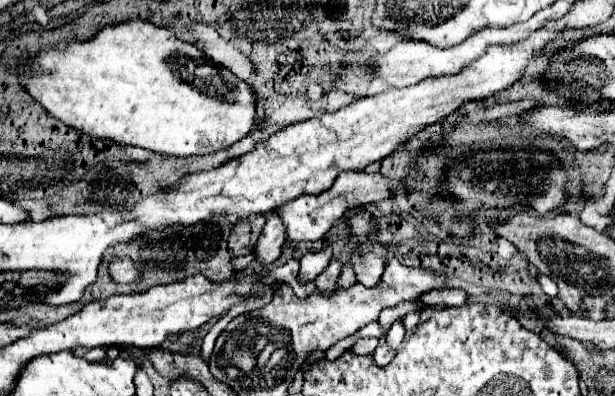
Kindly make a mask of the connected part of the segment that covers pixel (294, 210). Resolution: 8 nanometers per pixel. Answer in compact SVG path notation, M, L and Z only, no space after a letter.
M343 171L335 179L335 183L317 195L301 195L299 199L293 199L291 203L285 203L283 207L277 207L279 215L283 217L283 223L287 227L287 239L289 241L317 241L321 239L333 221L343 217L349 207L353 205L365 205L375 203L383 199L391 199L395 193L391 191L391 179L381 173L365 173L365 171Z

